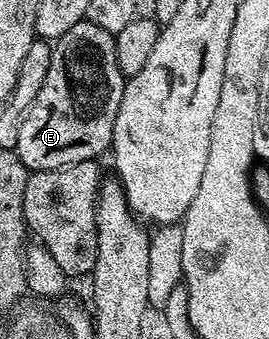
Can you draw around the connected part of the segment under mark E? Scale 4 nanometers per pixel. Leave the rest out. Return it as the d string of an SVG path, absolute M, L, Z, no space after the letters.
M87 21L74 25L70 33L55 40L50 57L50 73L34 97L34 105L24 114L18 129L16 155L29 172L62 169L87 159L99 160L100 154L112 146L114 117L118 117L118 105L122 105L122 93L126 76L118 69L118 57L114 53L115 34Z

